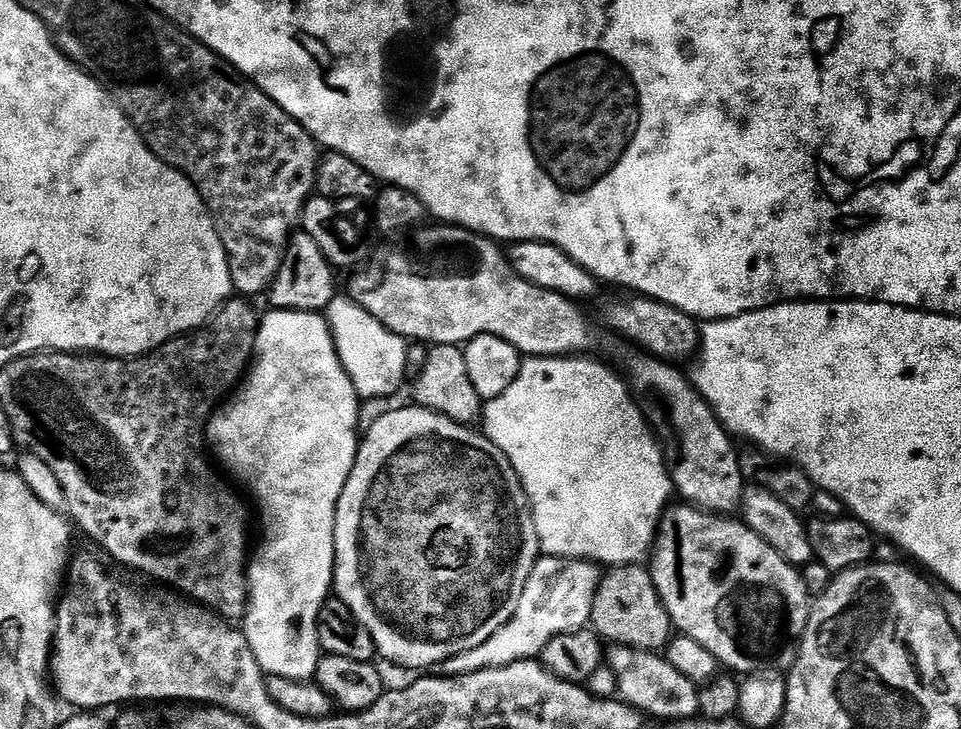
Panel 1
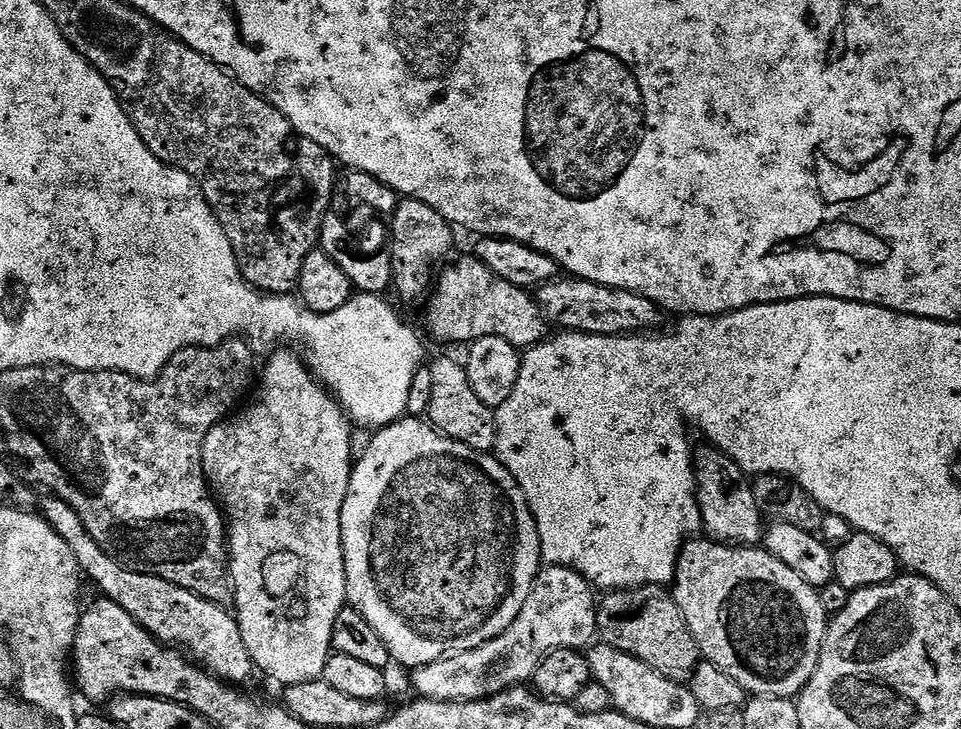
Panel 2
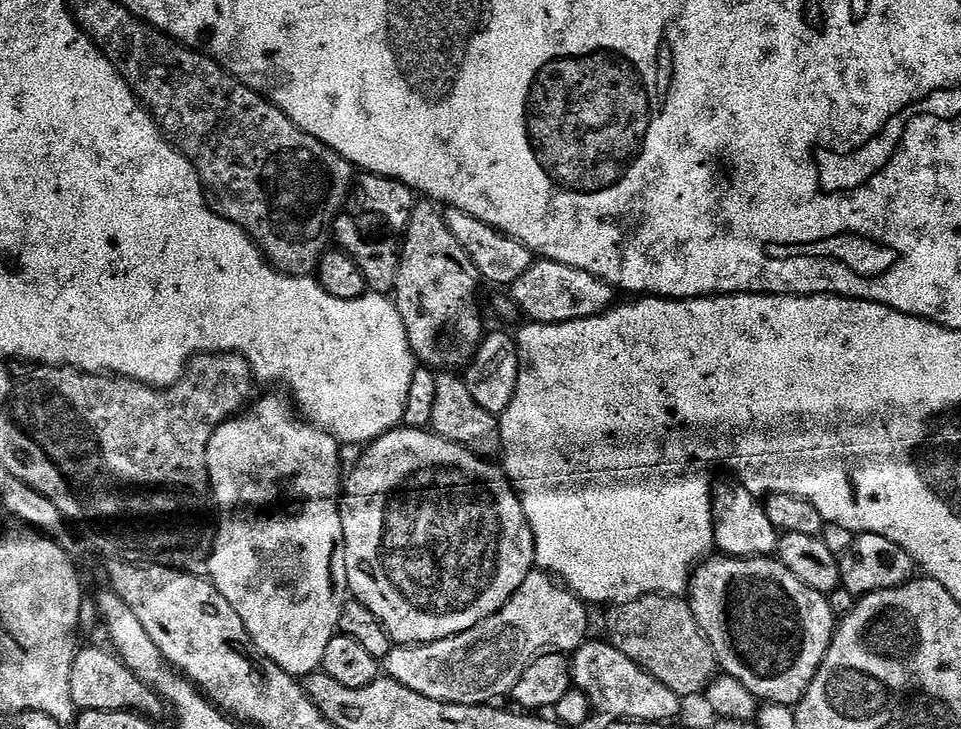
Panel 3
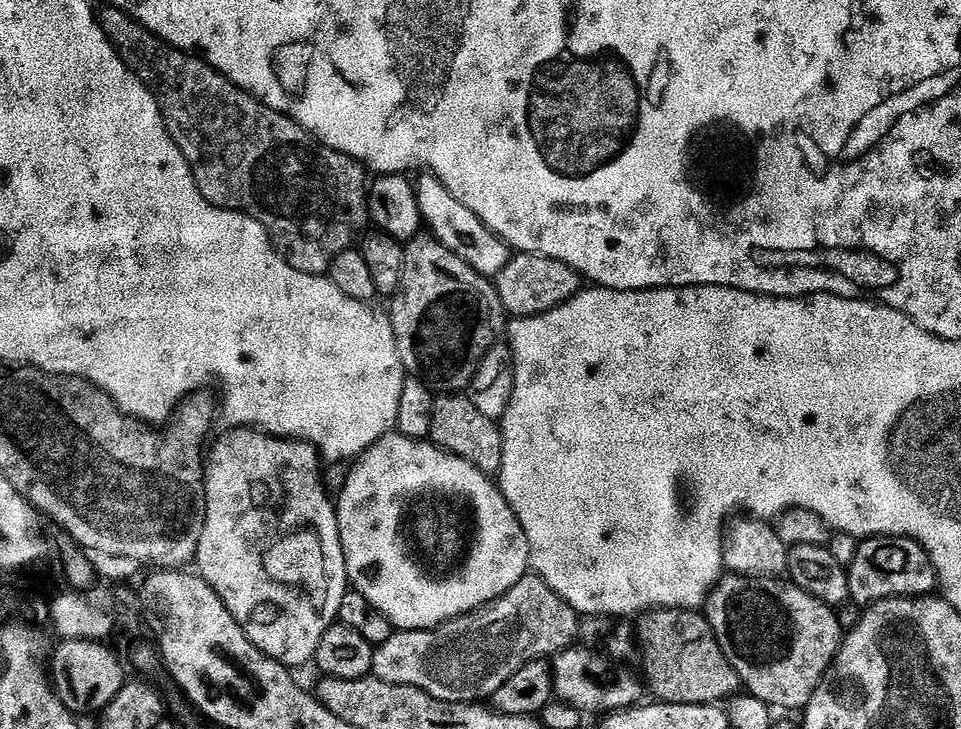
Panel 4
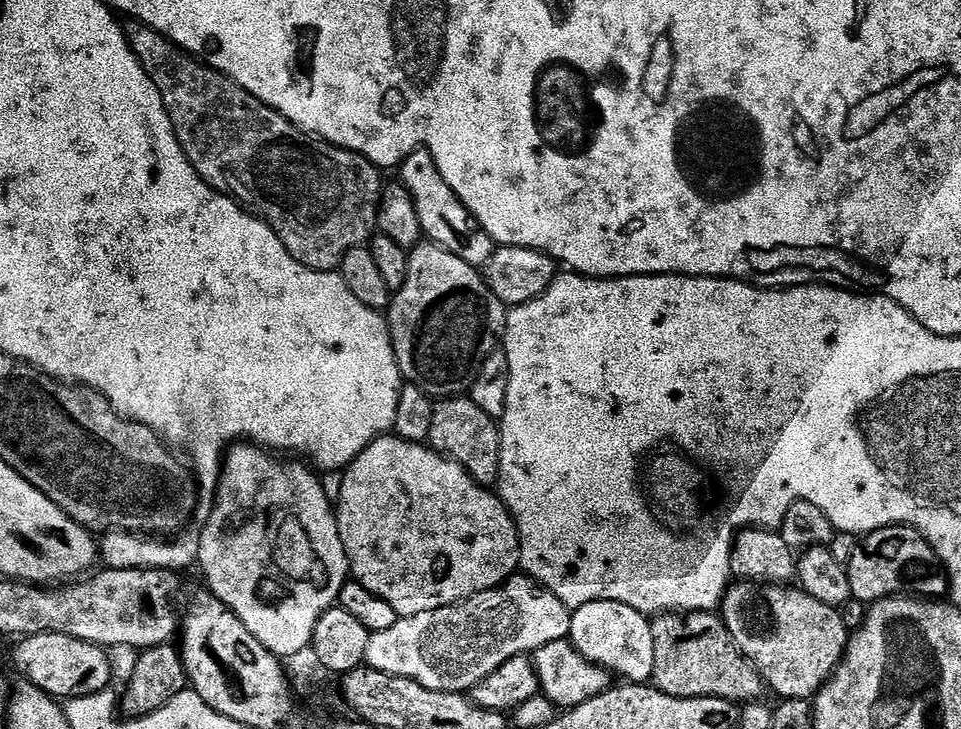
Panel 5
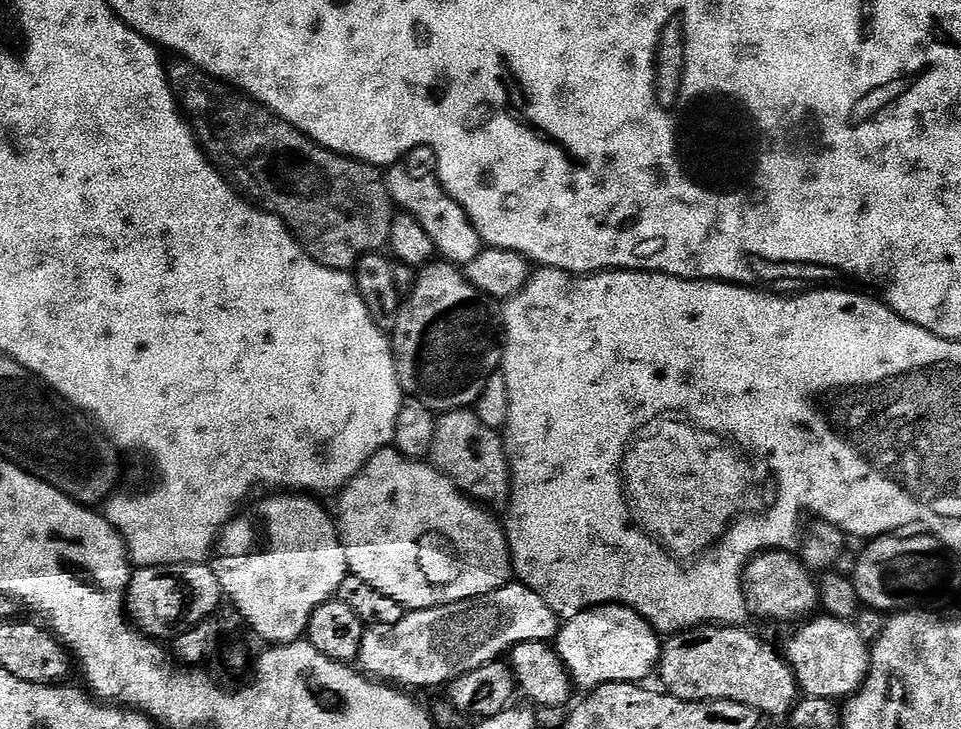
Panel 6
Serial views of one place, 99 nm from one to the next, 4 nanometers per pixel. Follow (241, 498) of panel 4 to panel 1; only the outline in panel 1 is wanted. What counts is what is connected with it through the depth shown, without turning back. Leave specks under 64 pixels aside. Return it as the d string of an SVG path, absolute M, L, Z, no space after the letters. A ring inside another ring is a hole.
M268 310L265 314L264 320L259 321L258 331L256 334L256 354L254 357L254 363L246 377L246 383L243 385L242 390L237 391L235 395L231 397L213 415L212 419L208 422L208 431L206 433L206 444L212 452L216 455L216 460L245 488L246 491L252 495L252 500L256 503L256 512L260 515L260 528L264 531L264 537L260 540L260 545L256 548L256 553L251 553L250 563L247 565L246 571L248 573L248 613L245 614L242 621L242 631L245 638L250 642L250 650L254 654L254 658L258 662L258 666L262 669L268 676L277 676L278 678L286 678L287 680L302 680L305 682L311 681L316 675L316 667L320 665L320 658L322 655L322 649L320 646L320 618L322 613L325 611L326 605L324 603L328 600L328 595L331 597L334 592L334 581L336 579L336 551L334 550L334 522L336 521L336 511L338 510L338 500L342 498L342 490L346 486L346 482L350 478L350 470L354 470L354 462L356 461L356 454L360 450L360 441L362 439L361 433L356 433L360 428L360 404L362 405L362 397L359 392L357 392L355 386L352 384L352 380L346 374L344 369L344 364L338 358L336 353L336 344L332 340L332 330L329 321L324 321L325 317L319 312L290 312L287 310Z

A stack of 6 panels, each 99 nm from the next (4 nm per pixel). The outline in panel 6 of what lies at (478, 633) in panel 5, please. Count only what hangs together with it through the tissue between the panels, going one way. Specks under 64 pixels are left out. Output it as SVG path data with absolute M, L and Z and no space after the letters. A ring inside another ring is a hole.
M510 582L478 598L470 598L437 608L417 608L405 611L404 617L392 628L377 624L365 627L364 636L360 640L358 664L369 677L380 682L391 682L408 690L436 688L439 684L440 687L446 686L450 681L457 680L470 670L478 670L478 666L499 661L514 646L522 642L551 641L561 627L561 621L554 614L554 610L550 610L550 606L542 602L540 595L524 584Z

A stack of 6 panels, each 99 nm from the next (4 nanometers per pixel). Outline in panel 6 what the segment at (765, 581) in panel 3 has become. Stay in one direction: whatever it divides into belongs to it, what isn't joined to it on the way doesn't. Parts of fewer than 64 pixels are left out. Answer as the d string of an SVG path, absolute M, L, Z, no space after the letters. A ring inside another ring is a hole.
M823 614L813 615L795 629L782 648L782 655L792 667L804 696L843 701L854 695L868 677L870 644L855 623Z

